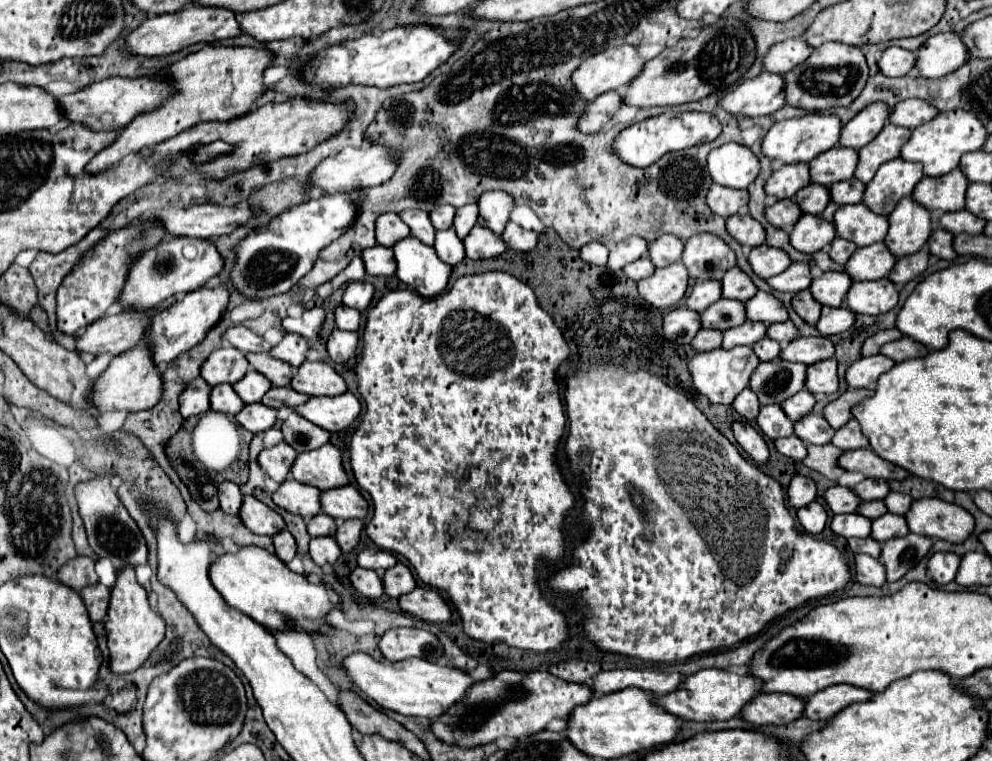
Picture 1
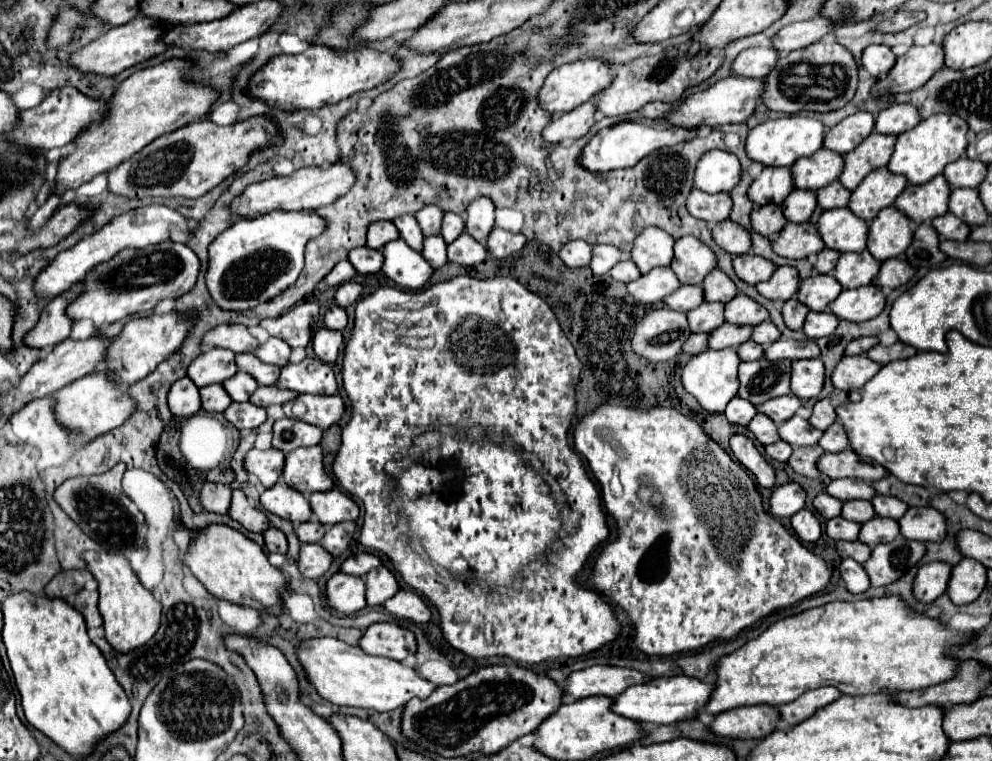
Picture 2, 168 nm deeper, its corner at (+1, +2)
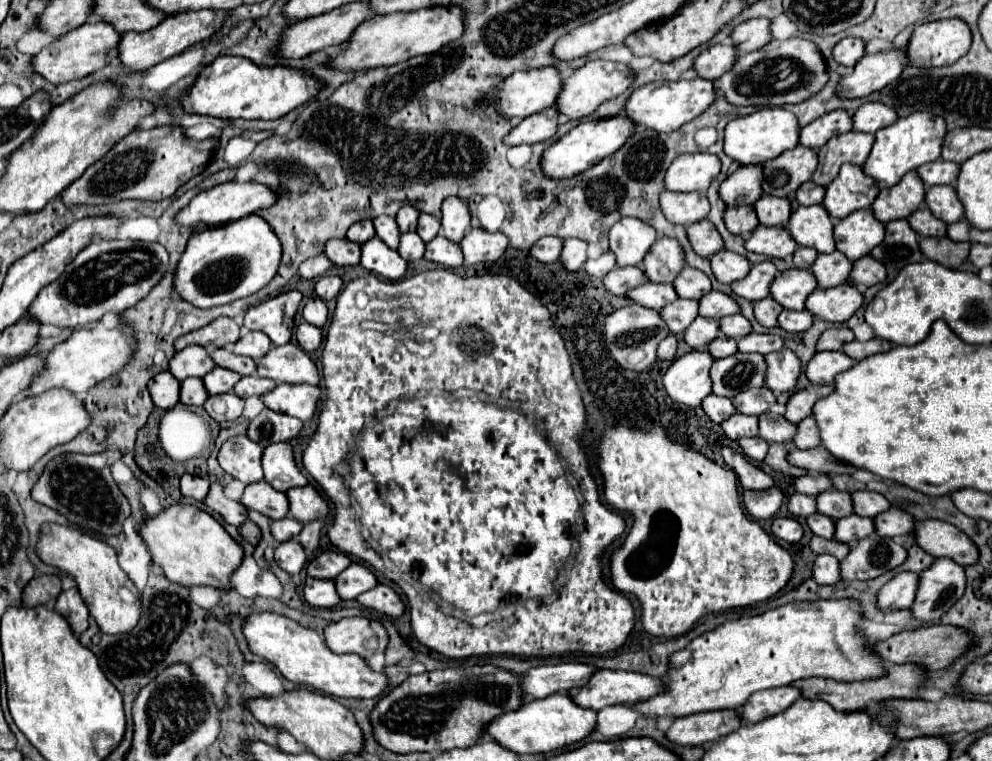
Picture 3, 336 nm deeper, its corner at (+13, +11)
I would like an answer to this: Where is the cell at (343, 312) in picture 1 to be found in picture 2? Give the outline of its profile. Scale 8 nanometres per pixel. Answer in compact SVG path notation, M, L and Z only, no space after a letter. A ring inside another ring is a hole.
M334 305L332 309L326 311L326 317L324 317L324 323L328 329L336 329L336 331L344 331L346 325L348 325L348 315L342 307Z

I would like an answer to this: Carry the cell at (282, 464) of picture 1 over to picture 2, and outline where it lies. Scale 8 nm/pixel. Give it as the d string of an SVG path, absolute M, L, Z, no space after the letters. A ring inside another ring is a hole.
M252 449L244 459L244 467L248 473L254 473L264 487L272 487L284 471L284 453L278 449Z

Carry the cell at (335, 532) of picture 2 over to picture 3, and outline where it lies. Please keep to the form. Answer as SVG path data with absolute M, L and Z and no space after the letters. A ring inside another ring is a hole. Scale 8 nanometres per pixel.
M314 520L314 522L304 524L304 528L300 532L300 544L304 546L306 552L314 552L318 548L320 534L322 534L322 526L324 526L322 520Z

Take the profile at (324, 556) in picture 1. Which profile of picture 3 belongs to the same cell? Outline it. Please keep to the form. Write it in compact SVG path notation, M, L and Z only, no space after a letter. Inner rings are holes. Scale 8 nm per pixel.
M288 540L288 542L280 542L276 546L274 560L284 572L298 574L306 564L306 554L304 554L304 548L300 546L300 542Z

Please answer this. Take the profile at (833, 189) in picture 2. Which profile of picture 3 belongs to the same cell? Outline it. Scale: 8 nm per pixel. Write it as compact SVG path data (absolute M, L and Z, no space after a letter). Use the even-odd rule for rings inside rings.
M812 180L806 182L800 190L796 190L796 200L800 206L812 206L812 204L822 204L824 200L824 188L814 184Z

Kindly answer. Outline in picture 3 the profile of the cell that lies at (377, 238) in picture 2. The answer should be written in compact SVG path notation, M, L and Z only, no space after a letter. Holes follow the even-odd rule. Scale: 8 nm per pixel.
M372 220L352 224L352 228L348 228L348 232L346 232L346 238L352 240L352 242L356 242L356 244L364 244L366 240L374 238L374 226L372 226Z

